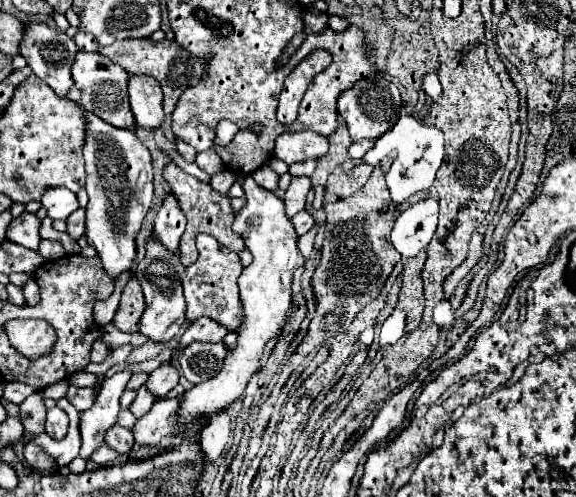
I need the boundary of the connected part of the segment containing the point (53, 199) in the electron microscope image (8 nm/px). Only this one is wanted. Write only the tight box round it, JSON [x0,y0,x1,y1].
[41,188,79,220]

